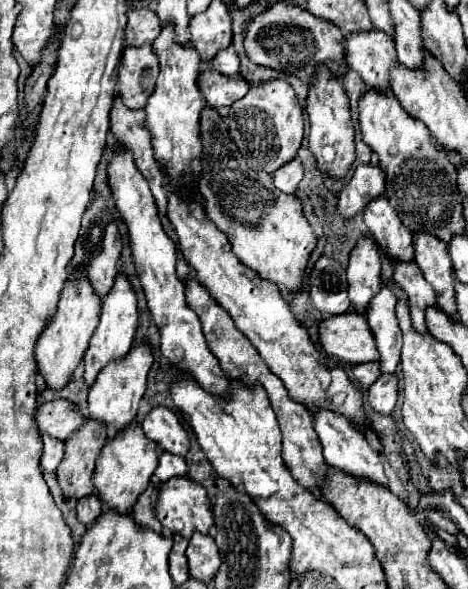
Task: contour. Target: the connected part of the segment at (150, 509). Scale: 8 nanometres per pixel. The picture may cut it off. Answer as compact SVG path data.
M149 484L149 488L139 496L139 502L133 506L133 520L139 528L149 528L161 534L161 522L155 518L155 502L157 502L157 486Z

